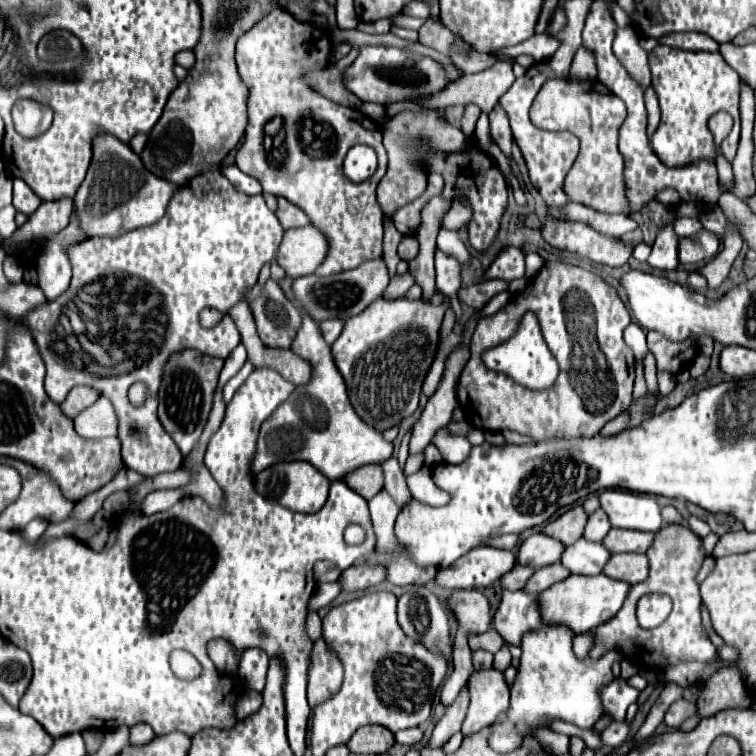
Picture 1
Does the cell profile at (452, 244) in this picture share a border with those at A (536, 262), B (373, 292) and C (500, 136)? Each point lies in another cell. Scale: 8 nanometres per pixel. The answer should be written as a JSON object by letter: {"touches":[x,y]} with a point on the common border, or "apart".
{"A":"apart","B":"apart","C":"apart"}

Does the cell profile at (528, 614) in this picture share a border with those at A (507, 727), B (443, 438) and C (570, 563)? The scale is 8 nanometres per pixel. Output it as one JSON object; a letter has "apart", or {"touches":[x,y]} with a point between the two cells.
{"A":{"touches":[528,632]},"B":"apart","C":"apart"}

